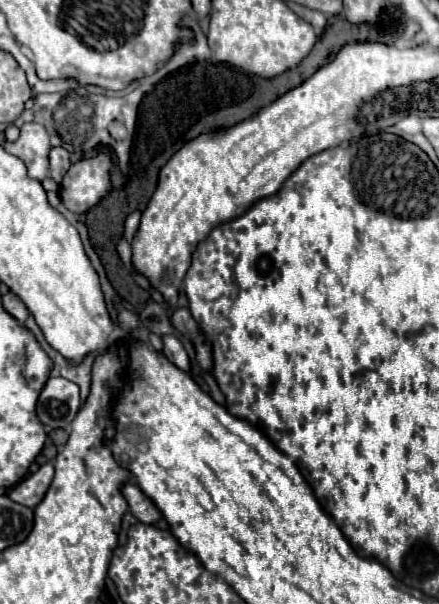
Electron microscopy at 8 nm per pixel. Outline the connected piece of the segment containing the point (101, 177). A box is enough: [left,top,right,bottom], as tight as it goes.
[59,147,113,213]

